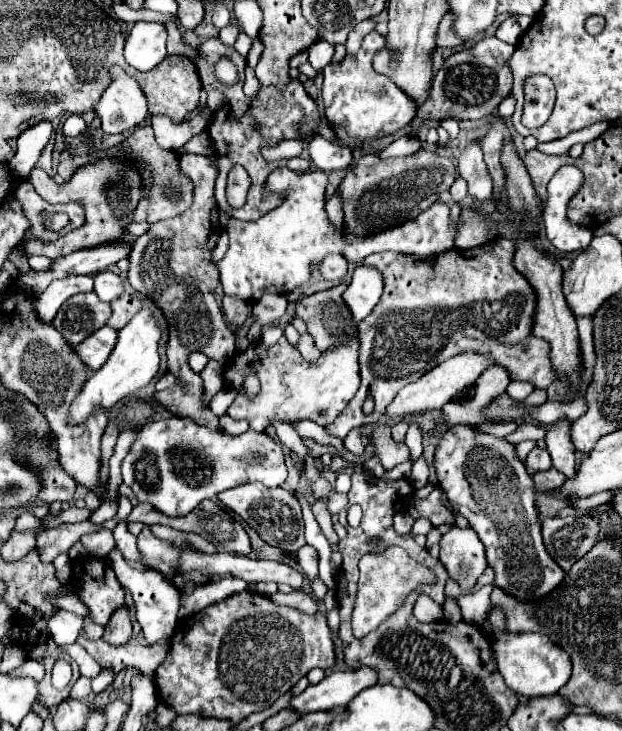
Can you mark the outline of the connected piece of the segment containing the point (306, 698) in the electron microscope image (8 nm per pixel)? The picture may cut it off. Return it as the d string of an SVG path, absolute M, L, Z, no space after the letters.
M362 668L358 672L334 672L320 684L308 686L304 692L290 700L290 710L298 714L310 714L318 710L332 710L334 706L346 706L360 690L376 684L376 672Z

